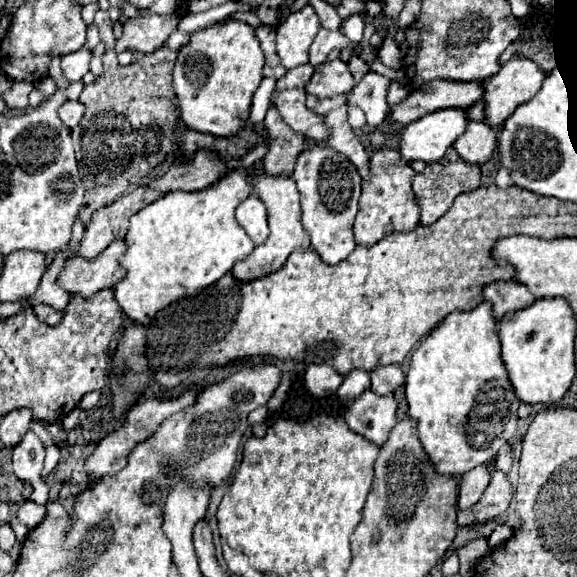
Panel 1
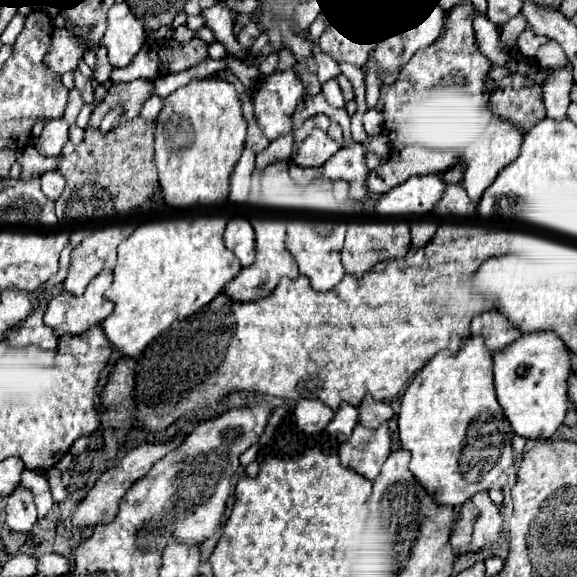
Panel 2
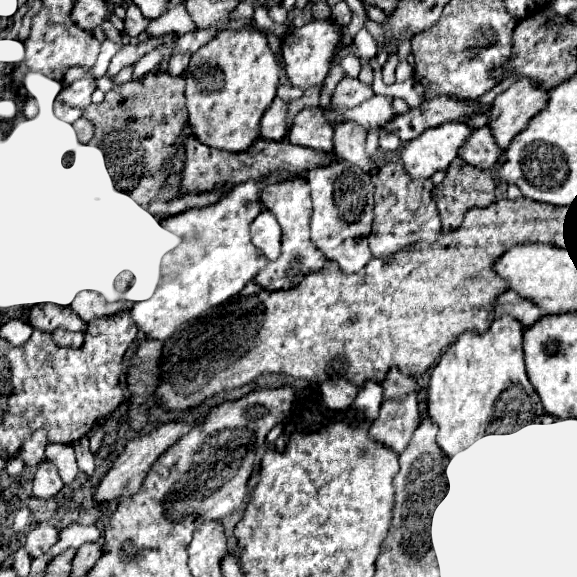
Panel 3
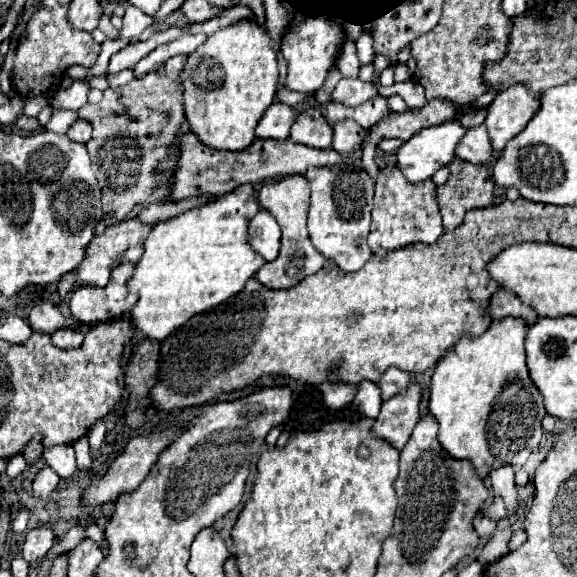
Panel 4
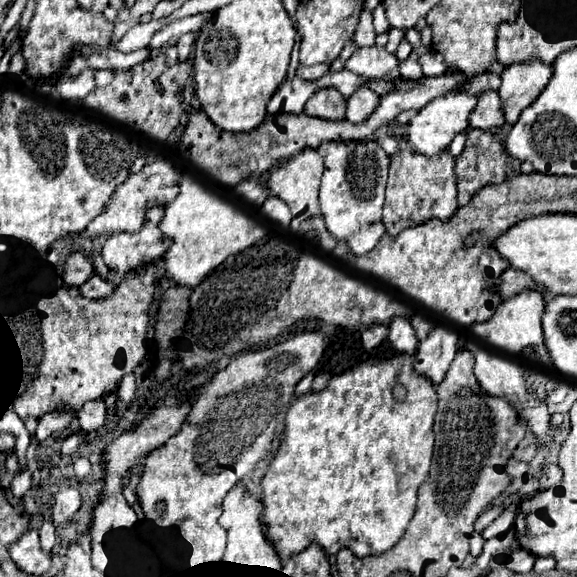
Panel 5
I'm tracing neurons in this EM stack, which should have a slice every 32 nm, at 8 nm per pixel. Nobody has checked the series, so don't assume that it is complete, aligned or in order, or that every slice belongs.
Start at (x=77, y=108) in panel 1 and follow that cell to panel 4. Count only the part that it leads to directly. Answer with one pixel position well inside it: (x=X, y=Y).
(x=81, y=132)

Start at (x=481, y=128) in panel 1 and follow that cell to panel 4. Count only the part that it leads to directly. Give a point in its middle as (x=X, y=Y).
(x=477, y=149)

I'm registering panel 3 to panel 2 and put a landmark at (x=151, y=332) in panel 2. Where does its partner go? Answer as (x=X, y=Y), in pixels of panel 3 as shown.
(x=178, y=319)

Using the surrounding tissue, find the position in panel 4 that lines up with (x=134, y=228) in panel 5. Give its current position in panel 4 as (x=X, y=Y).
(x=100, y=285)

